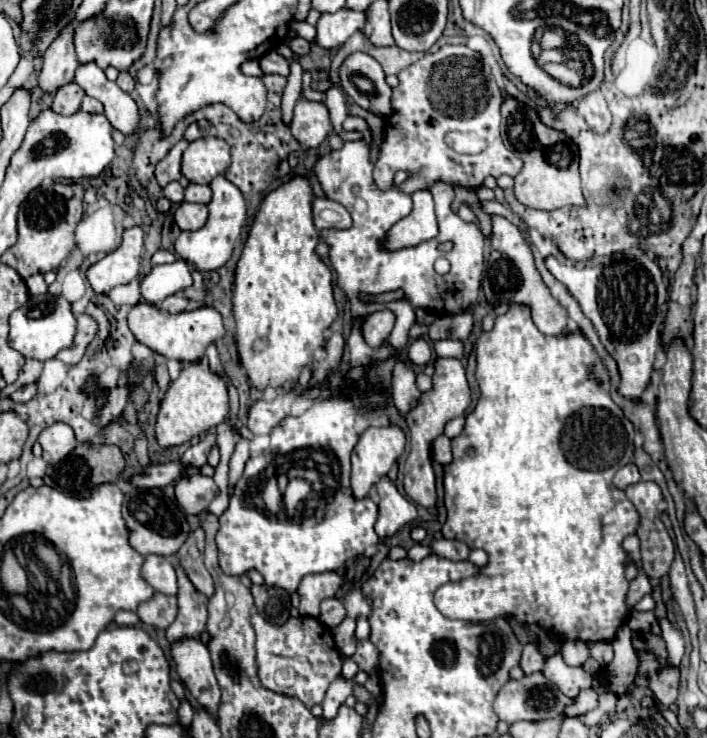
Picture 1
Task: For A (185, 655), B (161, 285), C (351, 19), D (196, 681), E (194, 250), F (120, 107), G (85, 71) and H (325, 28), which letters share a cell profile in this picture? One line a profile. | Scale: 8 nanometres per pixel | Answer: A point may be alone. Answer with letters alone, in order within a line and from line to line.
A D
B
C H
E
F G

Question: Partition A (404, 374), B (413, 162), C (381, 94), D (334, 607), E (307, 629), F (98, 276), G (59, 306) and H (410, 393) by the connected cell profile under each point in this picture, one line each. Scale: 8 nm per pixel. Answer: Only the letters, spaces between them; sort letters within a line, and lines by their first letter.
A H
B
C
D
E
F
G

